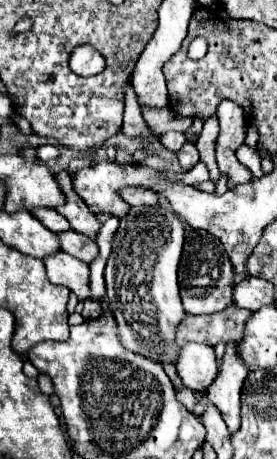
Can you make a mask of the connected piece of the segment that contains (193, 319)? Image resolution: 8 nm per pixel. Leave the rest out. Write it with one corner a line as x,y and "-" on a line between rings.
230,304
216,314
186,314
184,320
176,326
176,344
184,346
188,342
202,342
216,346
218,342
236,342
242,336
244,320
248,316
250,312
238,308
236,304

